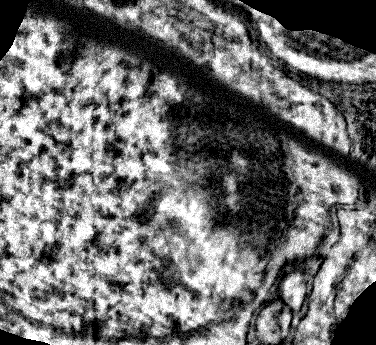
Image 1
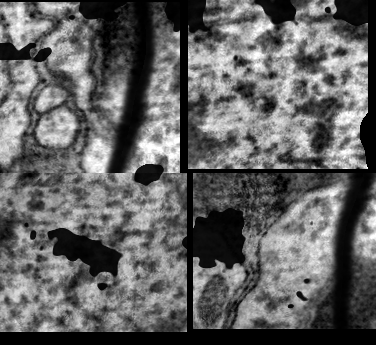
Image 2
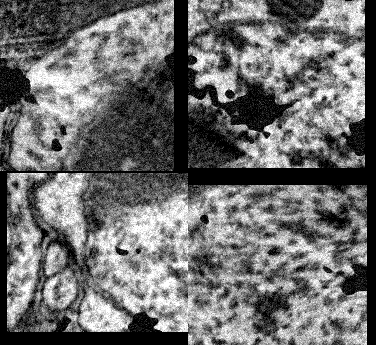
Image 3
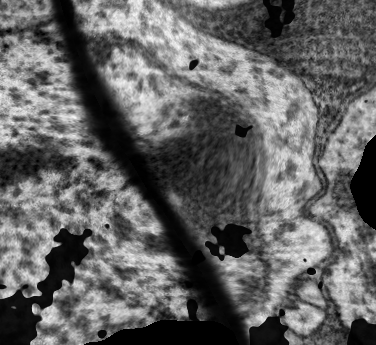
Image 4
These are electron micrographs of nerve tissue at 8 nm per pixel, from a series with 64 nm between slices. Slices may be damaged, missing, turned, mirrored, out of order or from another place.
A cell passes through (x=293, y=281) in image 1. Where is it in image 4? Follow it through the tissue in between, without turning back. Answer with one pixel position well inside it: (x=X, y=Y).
(x=309, y=293)

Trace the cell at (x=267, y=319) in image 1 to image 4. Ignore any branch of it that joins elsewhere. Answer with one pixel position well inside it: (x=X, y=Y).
(x=303, y=318)

